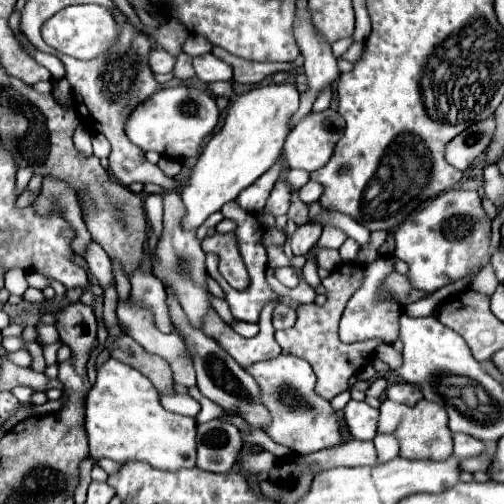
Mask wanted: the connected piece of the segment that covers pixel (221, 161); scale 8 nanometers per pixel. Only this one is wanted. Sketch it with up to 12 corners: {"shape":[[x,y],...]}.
{"shape":[[293,84],[241,96],[181,184],[197,230],[277,160],[299,106]]}

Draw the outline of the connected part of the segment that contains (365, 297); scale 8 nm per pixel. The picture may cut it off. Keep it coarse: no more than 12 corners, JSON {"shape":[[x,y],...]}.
{"shape":[[391,256],[365,266],[339,323],[344,343],[397,340],[401,306],[381,296]]}

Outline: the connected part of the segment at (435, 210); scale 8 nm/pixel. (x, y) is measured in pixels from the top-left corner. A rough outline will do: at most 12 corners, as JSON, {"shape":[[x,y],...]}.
{"shape":[[445,190],[397,226],[393,256],[435,292],[489,262],[473,190]]}

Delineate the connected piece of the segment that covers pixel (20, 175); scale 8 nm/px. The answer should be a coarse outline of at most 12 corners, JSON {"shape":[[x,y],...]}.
{"shape":[[20,168],[16,189],[21,194],[33,176],[31,168]]}

